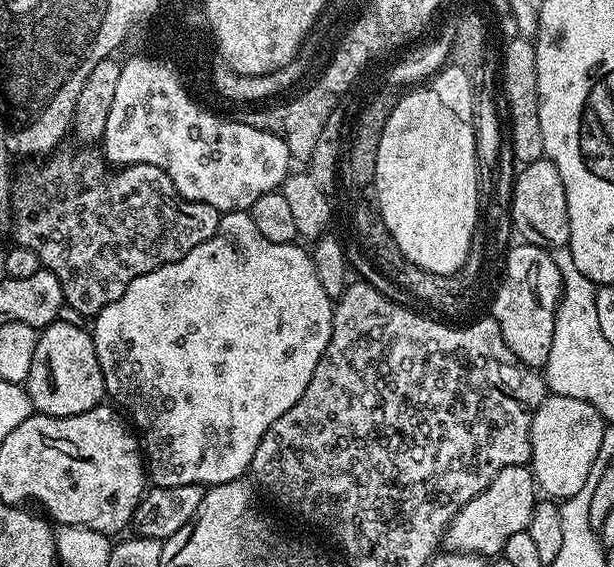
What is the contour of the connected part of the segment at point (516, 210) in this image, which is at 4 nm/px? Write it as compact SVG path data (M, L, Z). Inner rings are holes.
M544 156L536 162L526 163L515 178L515 191L511 194L509 215L514 233L524 243L544 248L566 247L571 240L569 232L569 204L565 196L565 184L561 184L561 172L557 172L551 159Z

